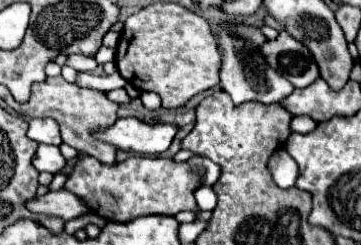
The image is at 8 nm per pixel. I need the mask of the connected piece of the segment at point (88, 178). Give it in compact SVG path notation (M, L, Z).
M80 154L78 164L74 166L74 172L64 188L86 200L94 214L114 222L130 222L132 218L148 214L176 216L182 210L190 210L198 216L200 208L194 200L194 192L202 186L202 178L202 168L192 168L188 162L176 162L172 158L130 156L124 162L106 166Z

